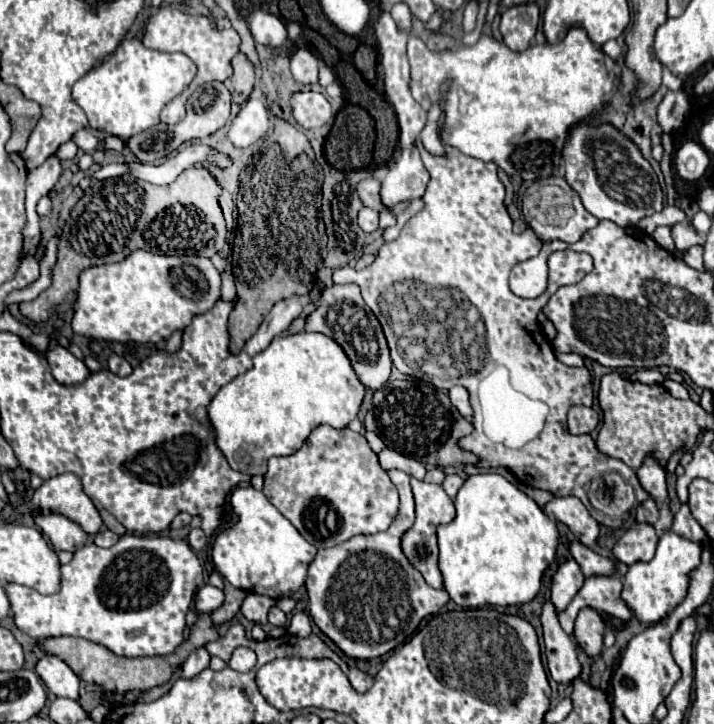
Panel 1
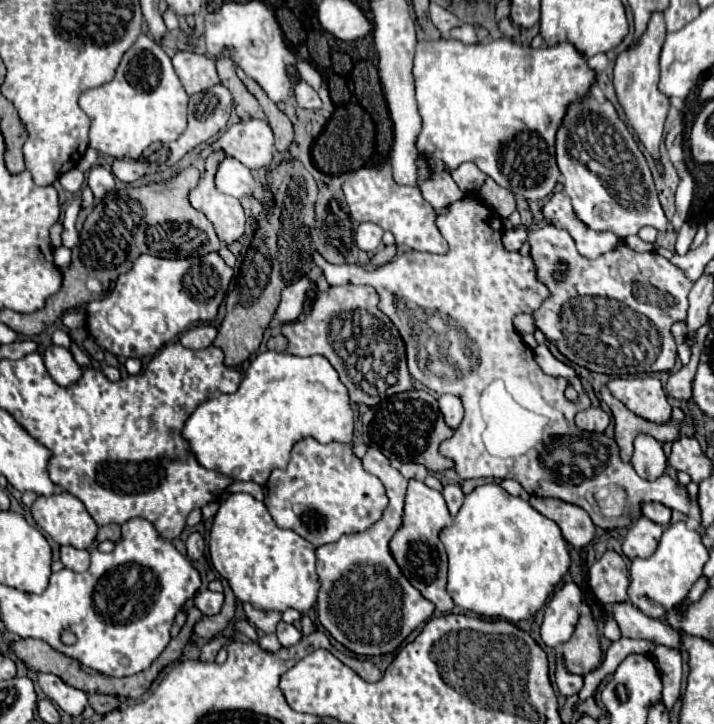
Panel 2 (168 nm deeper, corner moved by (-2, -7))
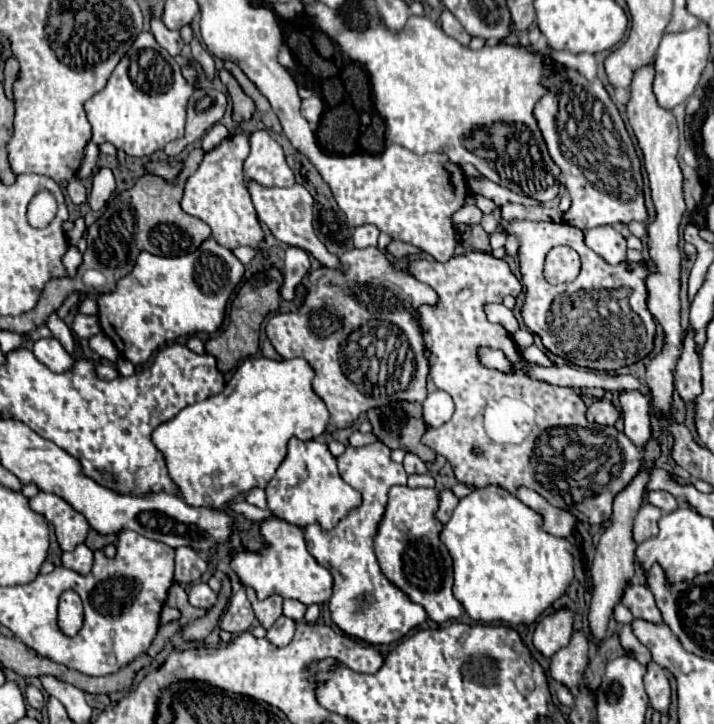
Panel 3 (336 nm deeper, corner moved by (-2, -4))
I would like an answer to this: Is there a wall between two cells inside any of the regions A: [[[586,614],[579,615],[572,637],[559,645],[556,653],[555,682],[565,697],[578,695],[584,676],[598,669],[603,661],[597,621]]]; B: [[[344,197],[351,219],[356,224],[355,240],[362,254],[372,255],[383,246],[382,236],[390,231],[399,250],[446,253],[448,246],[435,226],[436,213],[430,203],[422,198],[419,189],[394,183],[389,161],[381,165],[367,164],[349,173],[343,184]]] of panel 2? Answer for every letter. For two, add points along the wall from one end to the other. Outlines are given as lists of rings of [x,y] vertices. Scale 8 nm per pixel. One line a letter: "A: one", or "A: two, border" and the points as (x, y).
A: two, border (558, 650), (563, 655), (565, 665), (571, 671), (580, 673), (583, 676)
B: two, border (356, 224), (361, 221), (371, 221), (384, 231)

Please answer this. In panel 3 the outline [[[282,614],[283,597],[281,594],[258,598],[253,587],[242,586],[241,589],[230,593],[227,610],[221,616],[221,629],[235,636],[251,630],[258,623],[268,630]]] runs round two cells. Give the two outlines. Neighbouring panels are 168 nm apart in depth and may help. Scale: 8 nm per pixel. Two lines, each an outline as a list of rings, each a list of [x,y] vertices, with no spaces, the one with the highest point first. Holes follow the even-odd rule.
[[[244,586],[230,593],[227,610],[220,621],[221,629],[232,633],[233,636],[251,630],[256,625],[254,608],[250,604]]]
[[[253,587],[245,588],[250,604],[254,608],[256,623],[264,629],[270,629],[276,619],[283,614],[283,597],[281,594],[271,594],[265,598],[258,598]]]

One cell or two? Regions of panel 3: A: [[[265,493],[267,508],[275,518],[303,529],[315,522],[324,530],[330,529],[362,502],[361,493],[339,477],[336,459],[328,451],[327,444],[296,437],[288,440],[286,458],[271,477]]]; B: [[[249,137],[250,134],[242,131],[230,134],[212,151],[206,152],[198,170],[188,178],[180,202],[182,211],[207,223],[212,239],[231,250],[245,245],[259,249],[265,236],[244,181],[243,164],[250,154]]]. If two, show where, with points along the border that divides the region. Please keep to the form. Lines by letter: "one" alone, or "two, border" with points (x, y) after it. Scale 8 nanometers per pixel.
A: one
B: one

